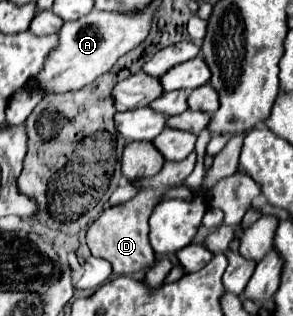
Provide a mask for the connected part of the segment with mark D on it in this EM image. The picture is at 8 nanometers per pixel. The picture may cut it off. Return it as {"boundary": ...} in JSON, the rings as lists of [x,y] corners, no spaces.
{"boundary":[[[193,151],[189,157],[185,157],[181,161],[165,161],[163,169],[155,177],[129,181],[131,185],[139,187],[139,193],[133,199],[103,211],[101,217],[89,227],[87,245],[91,249],[91,255],[109,261],[113,275],[131,275],[131,273],[143,271],[155,263],[155,255],[153,255],[153,249],[147,239],[147,235],[149,235],[147,221],[149,221],[155,205],[163,197],[163,193],[173,187],[181,187],[185,183],[185,179],[191,175],[191,171],[195,167],[195,157],[197,157],[197,153]]]}

